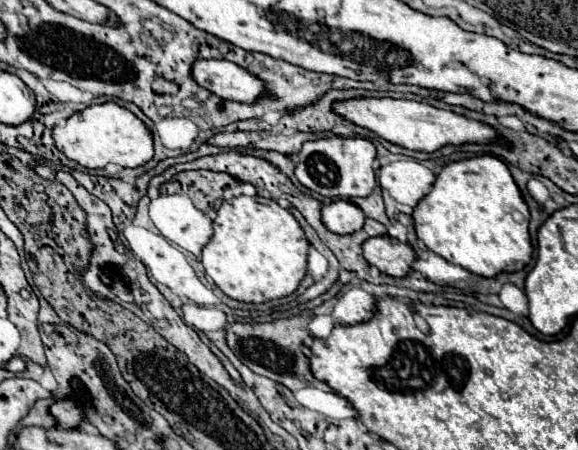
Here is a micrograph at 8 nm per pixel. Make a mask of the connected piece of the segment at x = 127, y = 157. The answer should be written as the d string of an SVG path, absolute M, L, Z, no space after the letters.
M113 101L89 105L83 111L73 113L69 121L53 127L53 139L61 153L89 169L105 167L107 163L121 167L139 167L153 157L153 139L149 129L129 109Z

